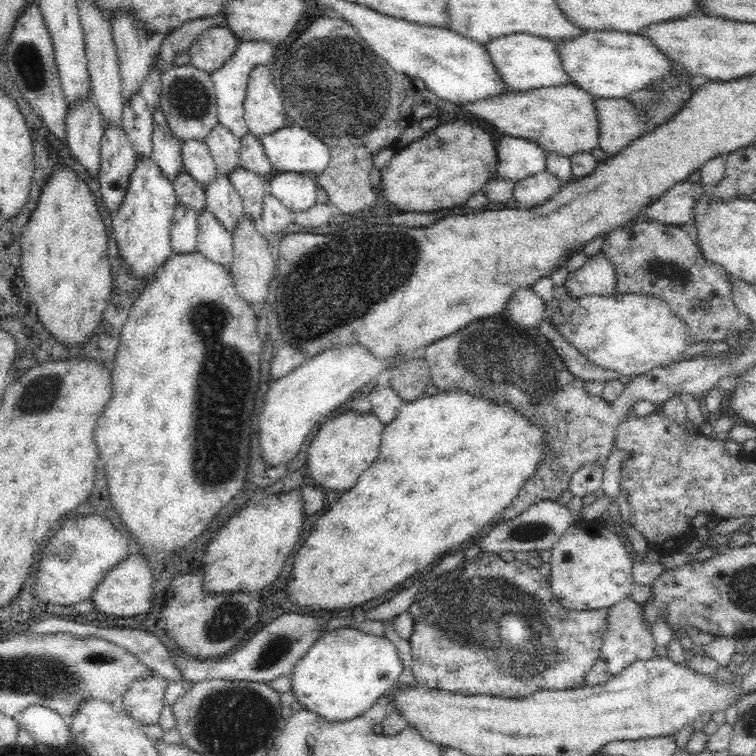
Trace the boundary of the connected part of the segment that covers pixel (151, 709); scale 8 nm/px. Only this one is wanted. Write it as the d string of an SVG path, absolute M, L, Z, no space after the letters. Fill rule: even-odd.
M151 671L146 678L138 678L123 694L123 701L121 704L123 711L140 725L147 724L148 726L152 726L152 724L156 724L159 721L162 707L165 706L163 700L168 683L166 678L162 678L153 671Z

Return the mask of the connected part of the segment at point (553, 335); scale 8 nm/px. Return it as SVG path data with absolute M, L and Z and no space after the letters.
M544 318L538 328L542 335L552 344L552 347L556 349L556 352L560 354L564 365L573 376L585 382L594 381L603 384L612 380L618 380L618 382L627 385L633 380L628 375L615 372L614 370L605 370L600 366L596 366L596 364L590 363L578 349L574 349L564 338L560 337L558 331L554 329L554 325L548 319Z

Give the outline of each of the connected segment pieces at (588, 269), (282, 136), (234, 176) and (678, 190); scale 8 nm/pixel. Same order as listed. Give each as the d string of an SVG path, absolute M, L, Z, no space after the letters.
M601 250L588 257L580 270L569 273L563 285L570 298L614 296L617 293L615 270Z
M291 125L259 136L265 157L274 173L315 174L323 171L330 160L328 147L306 128Z
M241 166L235 168L227 176L241 196L245 216L252 220L260 234L266 235L262 224L262 208L264 195L269 192L269 180L253 172L248 172Z
M689 180L675 184L660 198L647 205L642 218L660 224L682 227L693 220L695 200L704 192L709 193L709 187L702 182L692 184Z

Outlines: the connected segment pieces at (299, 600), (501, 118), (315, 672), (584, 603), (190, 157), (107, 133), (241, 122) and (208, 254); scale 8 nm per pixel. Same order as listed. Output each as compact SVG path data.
M450 390L450 392L438 391L435 395L420 396L418 400L412 402L403 401L396 418L384 426L381 432L381 447L378 458L372 466L369 466L356 481L356 484L342 492L342 496L337 498L334 504L329 504L330 508L316 520L314 528L308 532L304 538L302 546L296 550L294 560L292 560L292 570L290 578L286 584L286 594L288 600L296 606L302 606L304 610L312 612L340 612L340 610L352 610L356 606L362 606L370 600L382 598L386 592L394 590L396 586L404 584L410 576L420 572L422 568L430 566L432 562L440 560L446 552L452 552L466 540L470 540L480 528L487 524L495 523L497 515L505 508L508 508L516 498L525 480L532 476L535 468L538 468L539 460L546 450L544 445L544 431L539 426L532 424L527 418L522 418L518 412L512 412L510 408L496 406L488 400L482 400L478 396L470 396L463 390Z
M571 82L560 86L517 91L504 96L490 96L474 102L460 103L460 110L476 120L484 120L497 132L509 137L524 138L536 142L546 152L564 156L576 152L591 152L597 148L597 114L594 97L584 93Z
M349 626L337 628L320 636L320 638L306 651L306 654L304 654L300 660L296 661L289 677L292 685L291 692L293 692L295 700L300 702L304 709L315 712L318 716L321 716L330 722L346 722L346 720L352 720L353 718L356 718L356 716L364 714L364 712L366 712L366 710L368 710L382 695L392 691L393 688L399 684L398 678L400 678L402 670L402 660L398 657L396 647L384 635L370 635L363 631L359 631L355 626Z
M599 521L576 522L562 534L550 549L552 553L550 590L554 598L572 611L610 608L631 595L634 562L630 553L614 531Z
M204 140L181 142L183 168L198 183L206 184L216 180L217 168Z
M104 124L100 142L100 172L98 178L104 206L108 214L118 212L124 202L130 176L136 166L137 154L121 126Z
M263 40L240 41L232 56L218 70L211 72L217 99L218 122L232 132L236 138L240 139L249 132L244 116L248 77L256 65L270 65L278 54L276 50L278 50L278 44L268 44Z
M207 208L200 212L197 223L196 251L201 252L208 260L229 269L234 256L232 233Z

